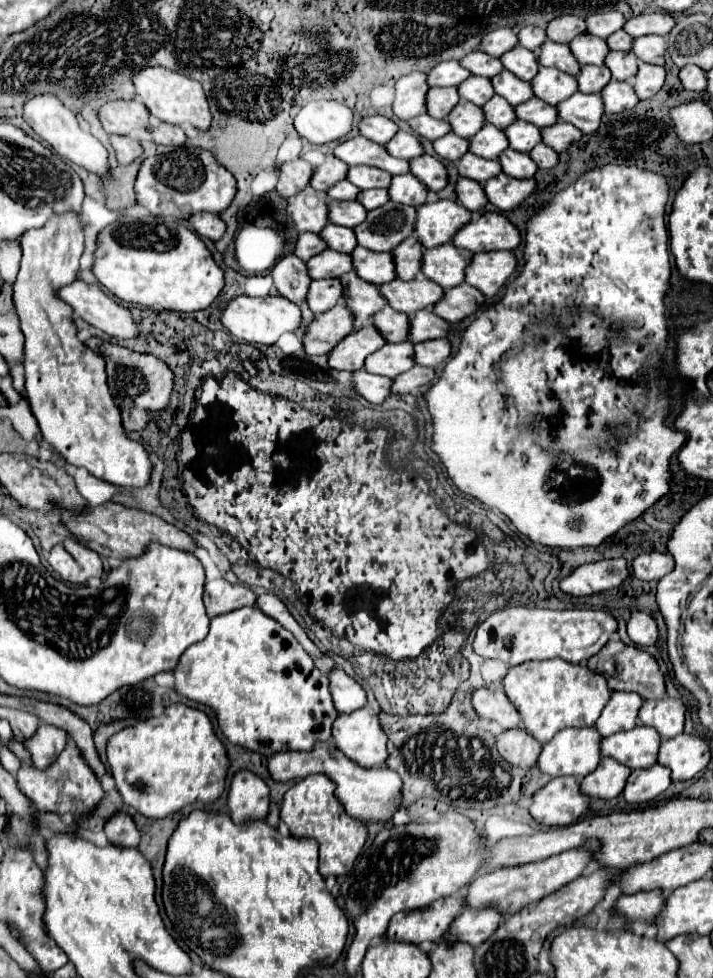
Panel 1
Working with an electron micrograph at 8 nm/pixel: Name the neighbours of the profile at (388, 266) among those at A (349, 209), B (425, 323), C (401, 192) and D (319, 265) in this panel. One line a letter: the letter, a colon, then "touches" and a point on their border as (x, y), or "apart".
A: apart
B: apart
C: apart
D: touches (353, 262)

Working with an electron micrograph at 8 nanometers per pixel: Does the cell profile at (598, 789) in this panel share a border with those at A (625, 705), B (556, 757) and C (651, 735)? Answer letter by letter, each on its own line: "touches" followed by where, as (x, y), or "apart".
A: apart
B: touches (591, 771)
C: touches (618, 761)

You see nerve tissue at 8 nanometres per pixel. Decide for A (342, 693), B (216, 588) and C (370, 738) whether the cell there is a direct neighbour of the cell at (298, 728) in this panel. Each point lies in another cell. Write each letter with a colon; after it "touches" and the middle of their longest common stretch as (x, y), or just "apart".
A: touches (331, 695)
B: touches (232, 611)
C: touches (332, 726)

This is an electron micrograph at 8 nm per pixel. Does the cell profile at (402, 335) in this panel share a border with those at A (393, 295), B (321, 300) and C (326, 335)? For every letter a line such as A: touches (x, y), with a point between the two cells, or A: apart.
A: touches (398, 311)
B: apart
C: apart

